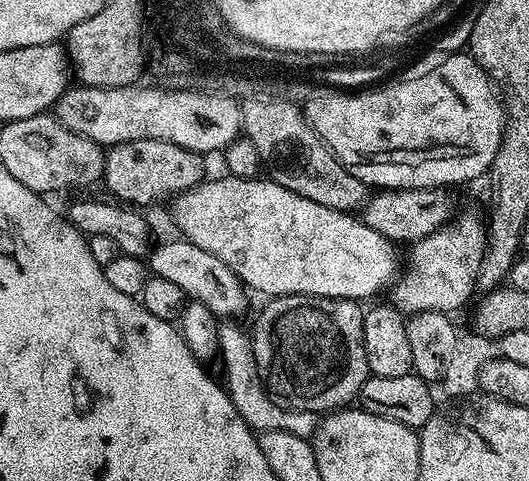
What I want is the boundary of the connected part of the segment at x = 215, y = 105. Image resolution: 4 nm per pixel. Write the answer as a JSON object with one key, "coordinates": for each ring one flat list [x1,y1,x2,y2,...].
{"coordinates":[[71,85,55,102,53,114,61,125,65,125,73,133,89,137,100,145,160,139,173,145,181,145,181,149,219,153,227,144,240,138,241,107,236,100,207,96,199,92,170,91,158,85,139,86]]}

